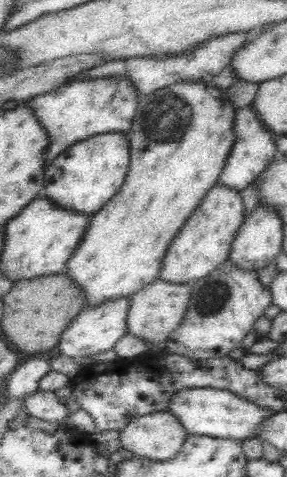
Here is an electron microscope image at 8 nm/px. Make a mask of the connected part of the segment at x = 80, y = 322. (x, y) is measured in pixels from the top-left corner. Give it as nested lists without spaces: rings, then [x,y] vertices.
[[[130,297],[112,299],[95,307],[83,307],[70,324],[60,334],[56,344],[60,356],[68,356],[74,360],[94,356],[112,350],[114,344],[126,334],[126,314],[128,314]]]

